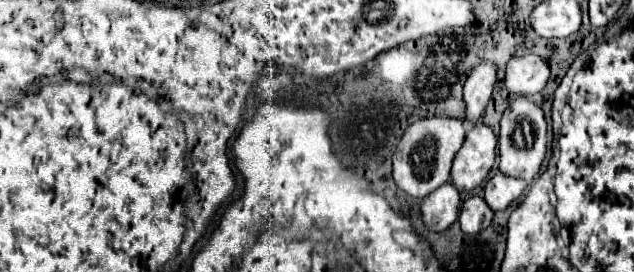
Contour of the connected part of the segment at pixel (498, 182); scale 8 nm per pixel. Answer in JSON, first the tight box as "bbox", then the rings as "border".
{"bbox":[484,172,528,212],"border":[[[496,172],[484,188],[484,200],[488,202],[488,206],[498,212],[498,210],[506,210],[514,200],[518,200],[522,196],[522,192],[526,190],[528,182],[522,182],[522,178],[510,178],[502,172]]]}

